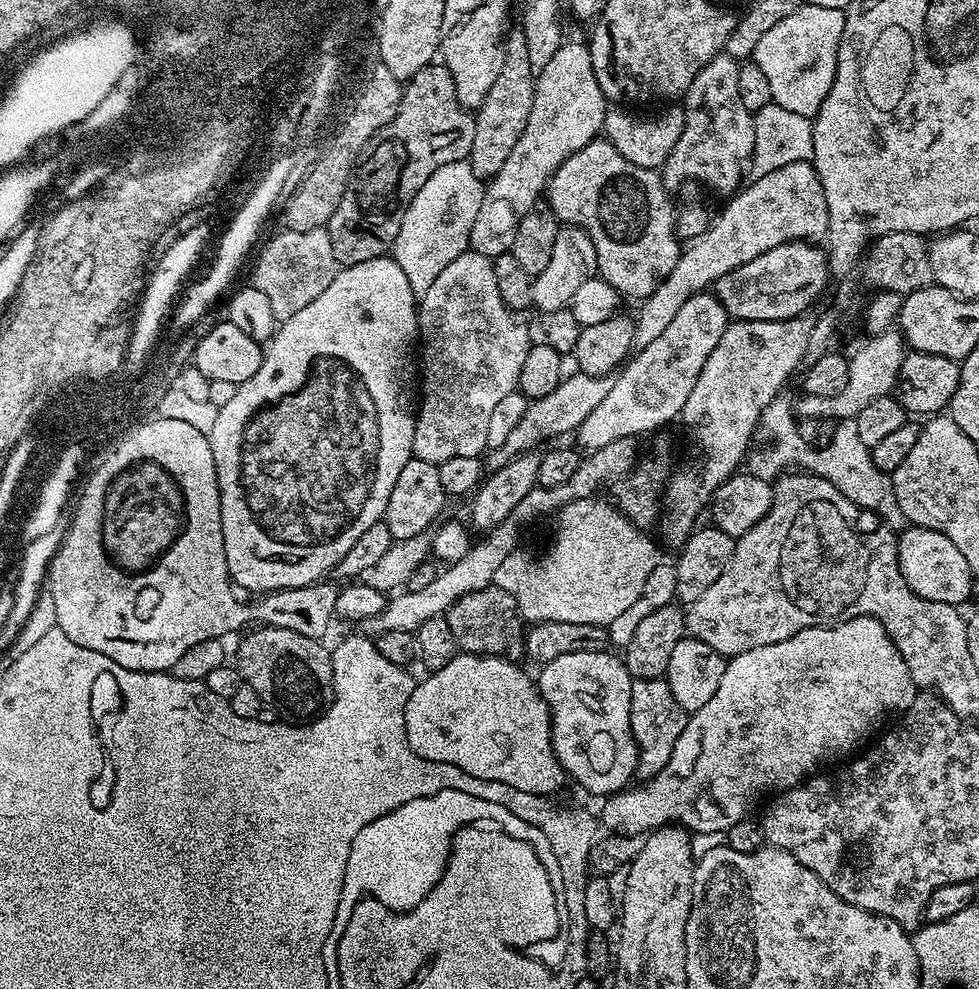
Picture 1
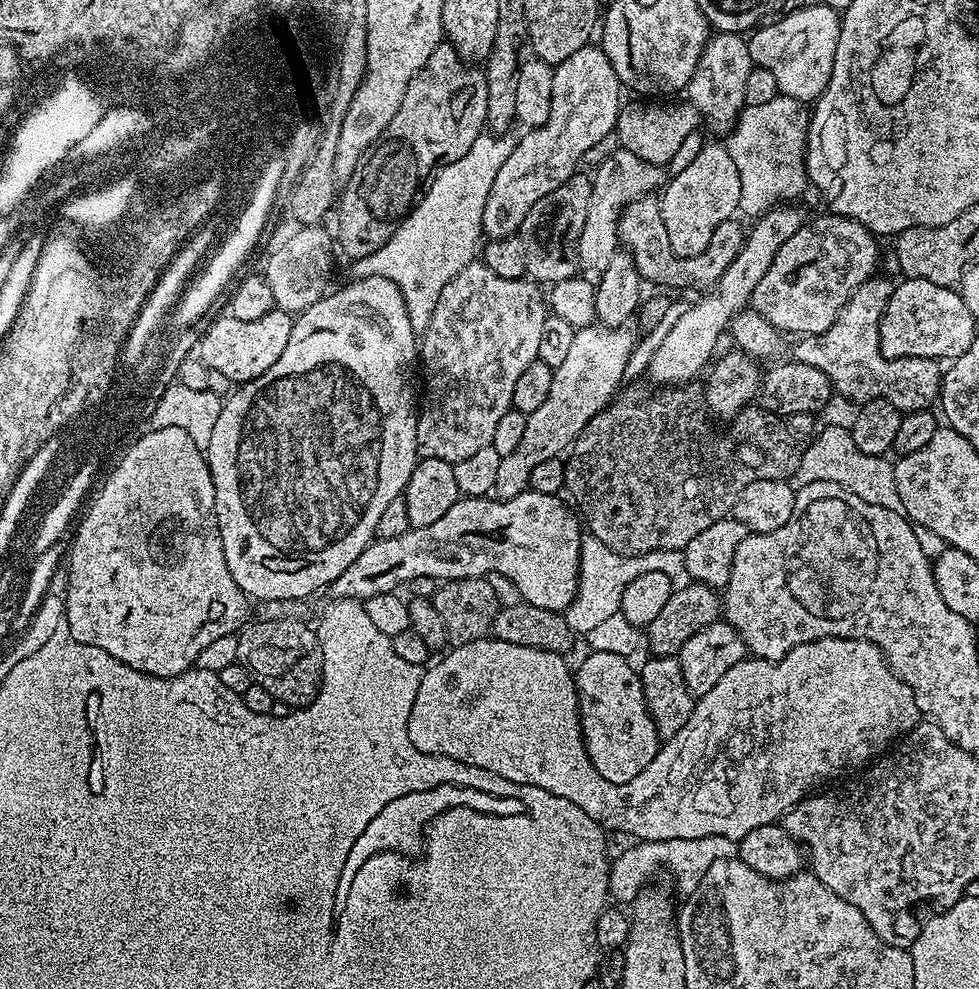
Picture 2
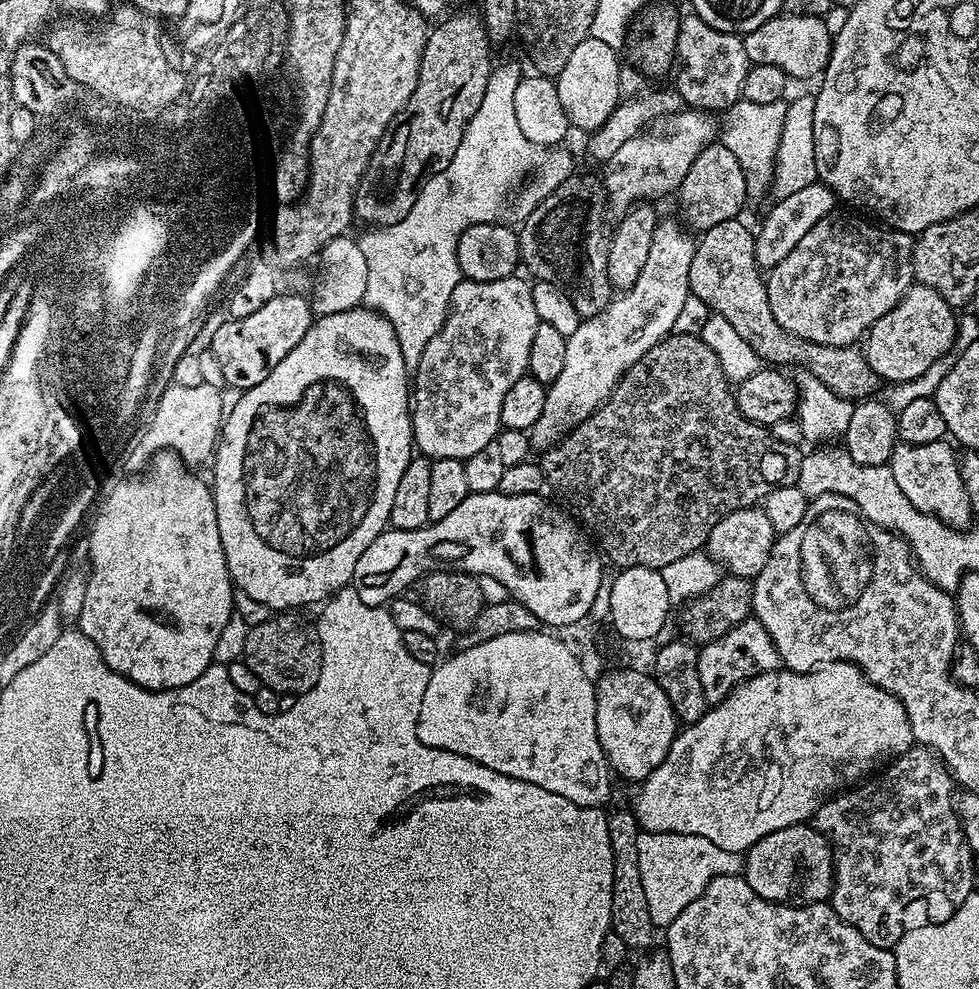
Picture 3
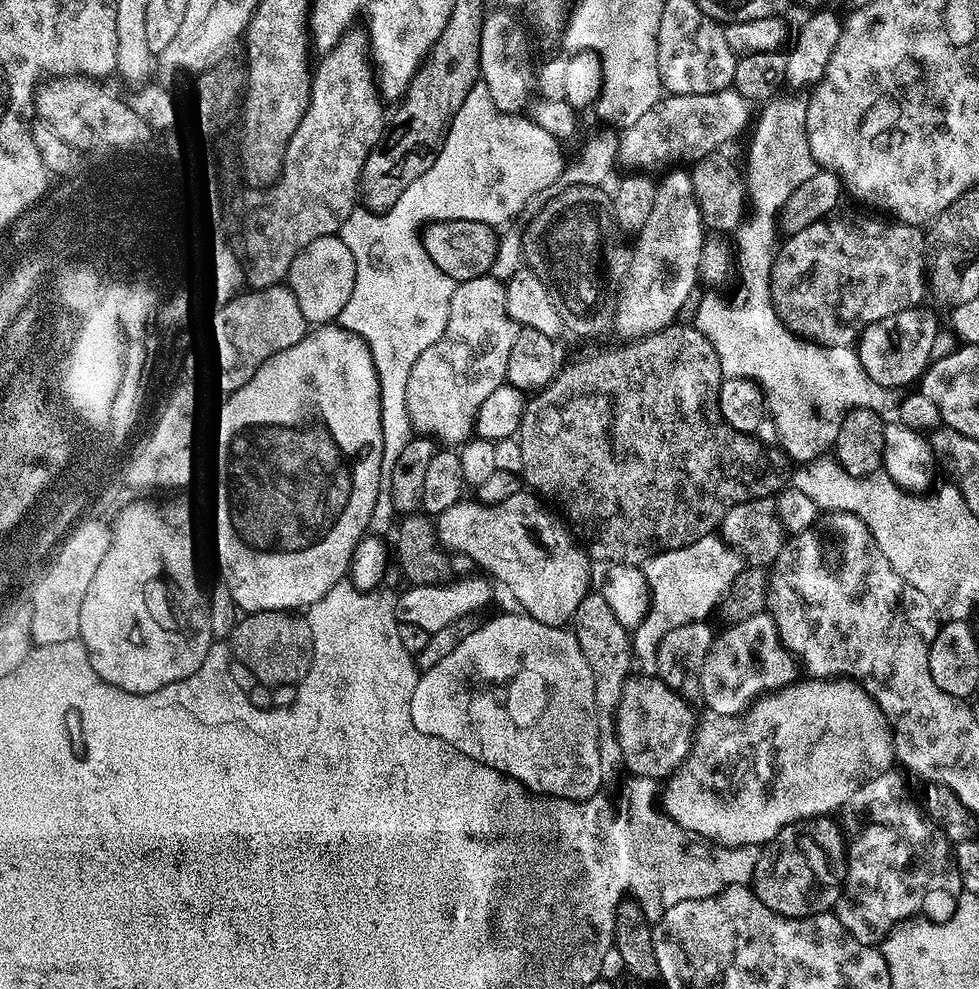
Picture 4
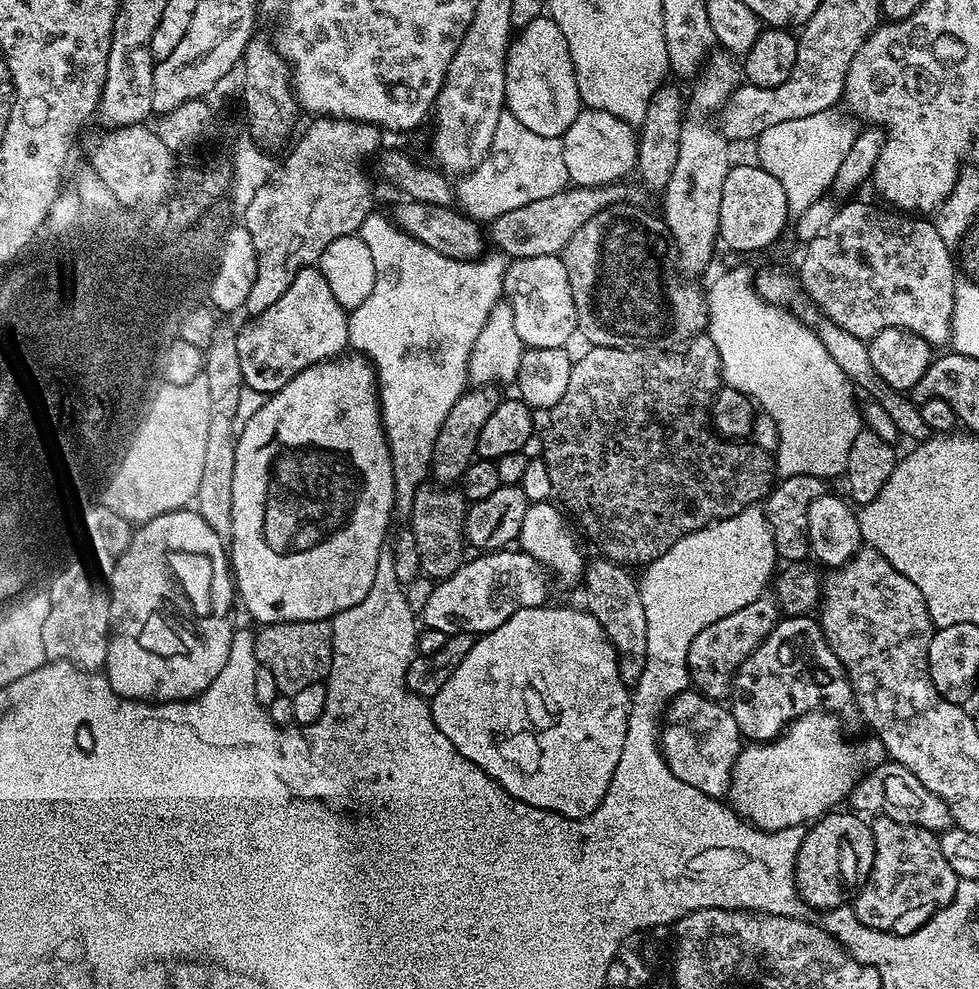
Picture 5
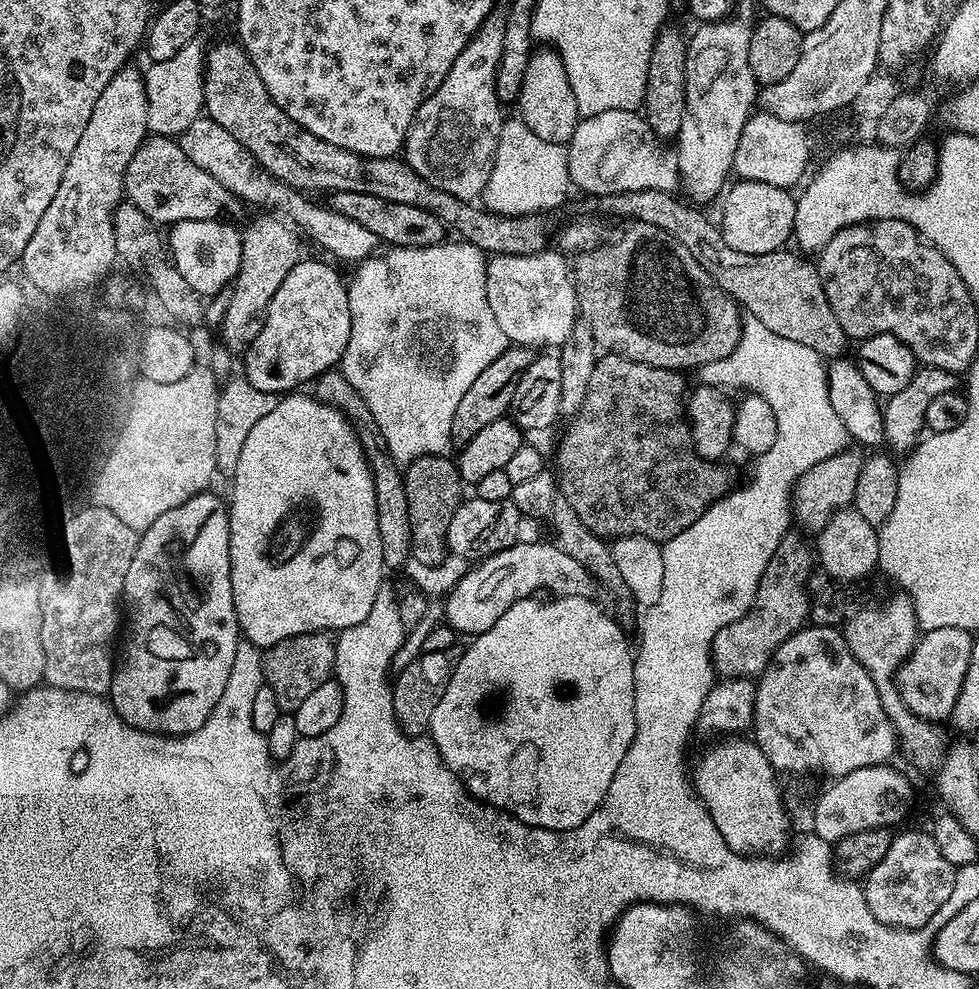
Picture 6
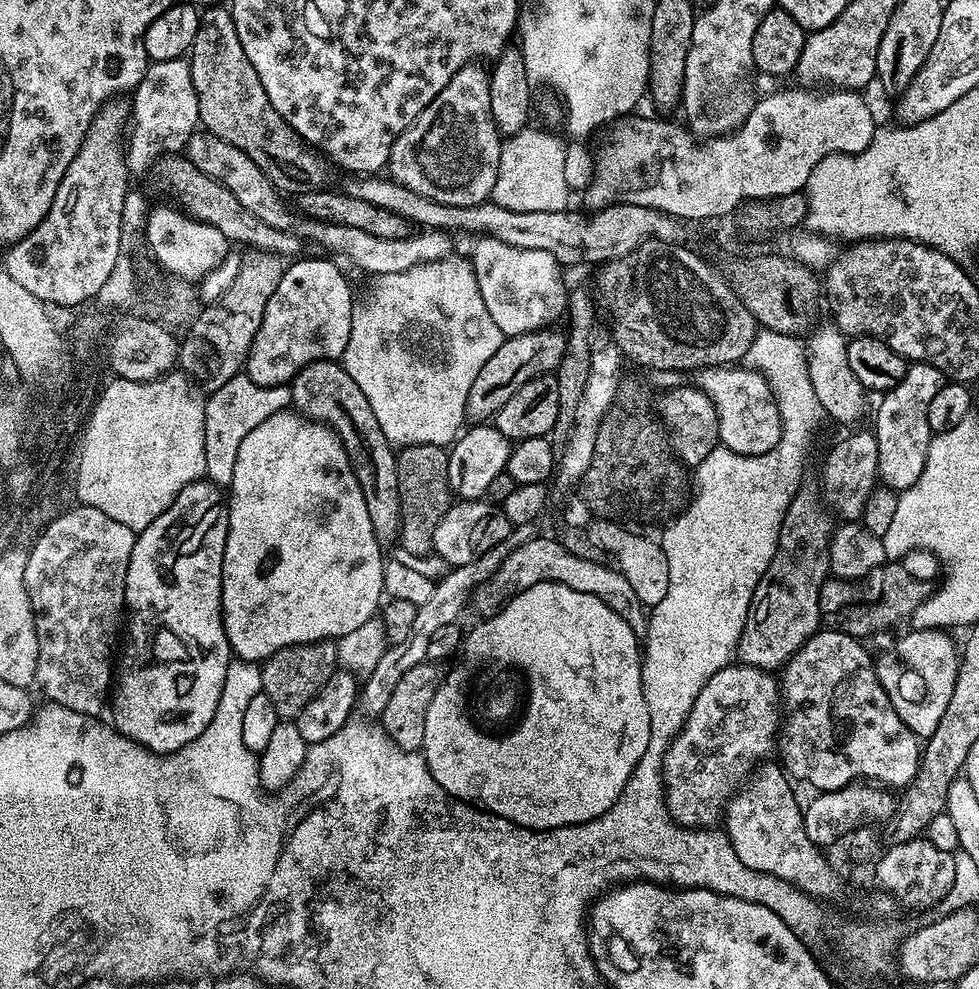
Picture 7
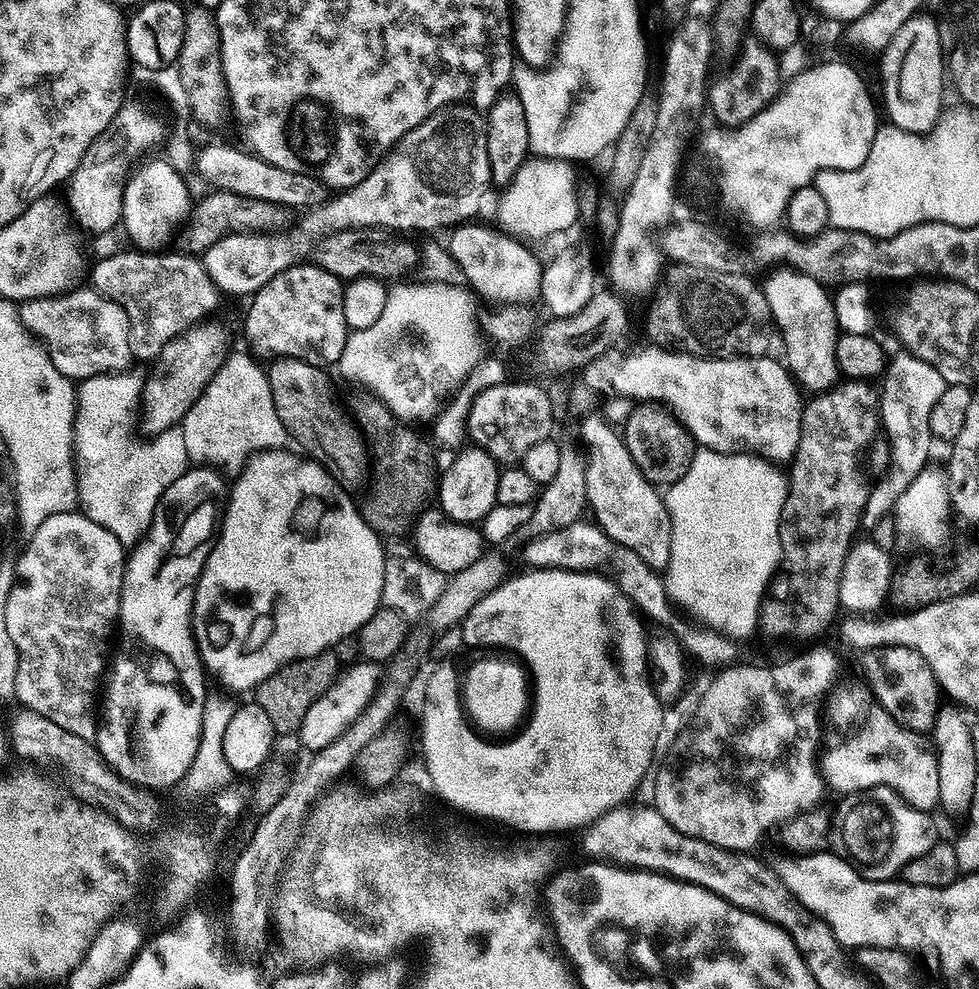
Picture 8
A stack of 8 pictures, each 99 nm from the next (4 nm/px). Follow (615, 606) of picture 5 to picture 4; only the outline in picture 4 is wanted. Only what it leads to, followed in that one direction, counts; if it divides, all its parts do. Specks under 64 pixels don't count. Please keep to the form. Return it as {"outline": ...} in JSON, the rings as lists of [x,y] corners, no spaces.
{"outline":[[[592,592],[583,600],[577,612],[580,620],[580,637],[584,644],[584,655],[592,664],[596,679],[596,705],[603,711],[614,712],[620,704],[621,694],[631,677],[632,642],[629,629],[614,616],[603,593]]]}

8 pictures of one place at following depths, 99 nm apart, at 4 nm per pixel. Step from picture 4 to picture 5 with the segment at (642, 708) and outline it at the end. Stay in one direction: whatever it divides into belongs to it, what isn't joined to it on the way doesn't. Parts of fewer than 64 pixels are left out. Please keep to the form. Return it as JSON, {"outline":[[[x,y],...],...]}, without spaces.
{"outline":[[[696,690],[673,696],[662,720],[660,752],[674,778],[682,778],[682,782],[702,790],[707,796],[723,797],[732,780],[732,767],[741,747],[738,722],[734,722],[731,711],[725,705],[723,708],[715,704],[712,698]]]}

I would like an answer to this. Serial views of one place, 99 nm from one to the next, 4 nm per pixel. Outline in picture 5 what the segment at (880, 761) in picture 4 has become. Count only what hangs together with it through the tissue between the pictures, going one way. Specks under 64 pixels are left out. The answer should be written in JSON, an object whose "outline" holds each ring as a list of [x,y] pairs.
{"outline":[[[808,712],[792,721],[775,740],[752,742],[741,747],[732,767],[732,780],[728,783],[726,793],[731,811],[761,832],[777,832],[815,822],[843,805],[840,803],[843,800],[845,803],[851,797],[852,788],[860,781],[860,777],[876,765],[885,763],[886,753],[882,742],[875,738],[864,740],[861,744],[847,744],[840,723],[841,717],[831,712]]]}

